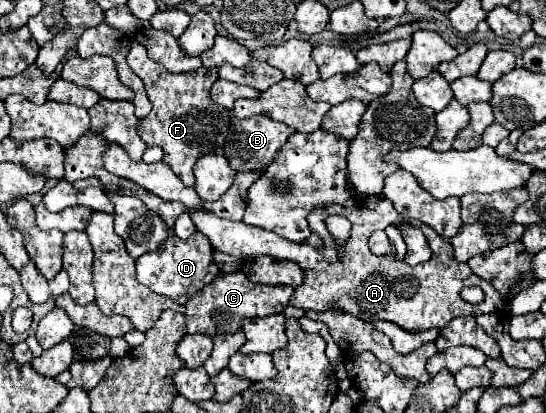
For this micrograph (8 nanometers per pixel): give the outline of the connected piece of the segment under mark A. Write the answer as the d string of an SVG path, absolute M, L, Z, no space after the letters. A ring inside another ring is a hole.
M110 142L108 150L104 154L104 168L120 178L128 178L134 184L146 188L148 192L154 192L162 200L178 200L186 206L188 214L192 216L196 228L210 240L212 248L238 256L240 260L246 260L248 256L260 256L268 254L278 260L292 260L298 262L306 270L306 280L300 288L296 288L290 304L302 310L326 310L326 308L340 308L344 312L352 312L356 318L362 318L366 322L372 322L374 318L380 320L390 320L398 324L400 328L408 332L422 332L428 328L442 330L444 324L448 324L456 316L468 316L468 314L480 314L480 312L494 312L502 310L504 302L500 294L482 278L478 278L474 272L470 272L468 264L460 264L454 258L452 244L446 242L442 236L438 236L432 228L420 224L420 230L424 232L434 258L428 262L422 262L418 266L408 266L406 262L394 260L393 255L376 256L370 252L368 240L372 232L380 230L378 226L388 226L396 222L406 222L392 206L390 200L382 196L352 196L344 204L334 204L324 210L314 210L308 220L310 220L310 230L318 232L324 240L324 248L316 250L306 244L292 244L292 242L278 236L274 232L266 231L256 226L248 226L244 222L234 222L226 218L218 218L214 212L202 210L200 208L200 196L196 196L194 188L188 188L180 182L180 178L172 172L172 168L164 162L156 164L146 164L146 162L132 162L126 152ZM328 216L344 216L352 222L350 238L344 242L344 246L338 250L336 240L326 228L326 218ZM444 240L444 242L442 242ZM344 248L348 248L348 254L344 254ZM466 286L478 286L484 290L484 300L480 304L470 304L466 302L460 292Z

